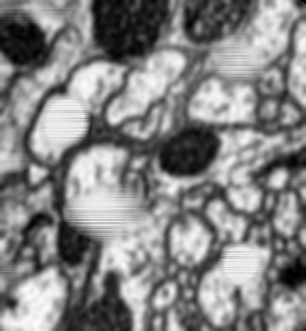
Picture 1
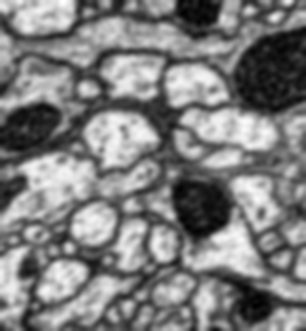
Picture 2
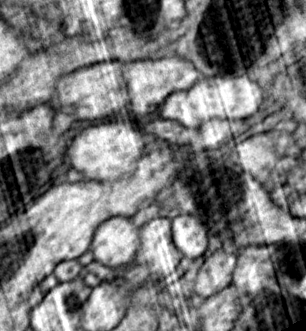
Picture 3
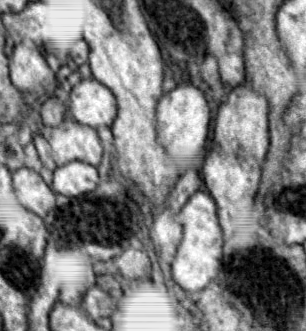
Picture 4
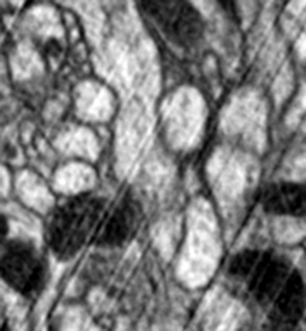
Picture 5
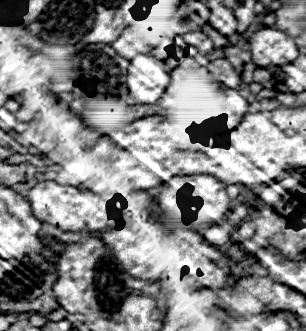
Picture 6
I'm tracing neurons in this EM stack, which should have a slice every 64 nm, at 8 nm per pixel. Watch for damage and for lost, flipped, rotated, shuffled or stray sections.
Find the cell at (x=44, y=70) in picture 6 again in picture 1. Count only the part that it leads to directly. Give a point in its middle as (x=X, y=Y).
(x=289, y=115)

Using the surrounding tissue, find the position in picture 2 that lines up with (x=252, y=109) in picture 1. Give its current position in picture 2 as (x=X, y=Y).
(x=268, y=230)

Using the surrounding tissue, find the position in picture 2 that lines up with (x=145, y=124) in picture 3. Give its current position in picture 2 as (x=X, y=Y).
(x=160, y=124)

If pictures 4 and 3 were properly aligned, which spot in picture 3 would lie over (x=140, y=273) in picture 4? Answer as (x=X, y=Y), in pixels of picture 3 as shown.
(x=259, y=146)

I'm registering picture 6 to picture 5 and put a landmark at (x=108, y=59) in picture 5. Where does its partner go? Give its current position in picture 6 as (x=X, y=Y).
(x=259, y=130)

